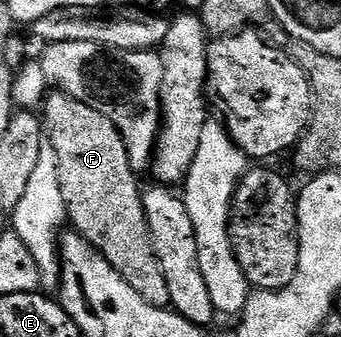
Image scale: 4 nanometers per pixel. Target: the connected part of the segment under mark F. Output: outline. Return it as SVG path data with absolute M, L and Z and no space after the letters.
M62 91L46 94L41 117L49 144L57 151L61 199L67 208L70 228L80 233L141 299L158 309L168 308L169 283L165 283L151 242L141 184L135 178L137 170L129 163L123 136L101 111L93 111L93 107Z

